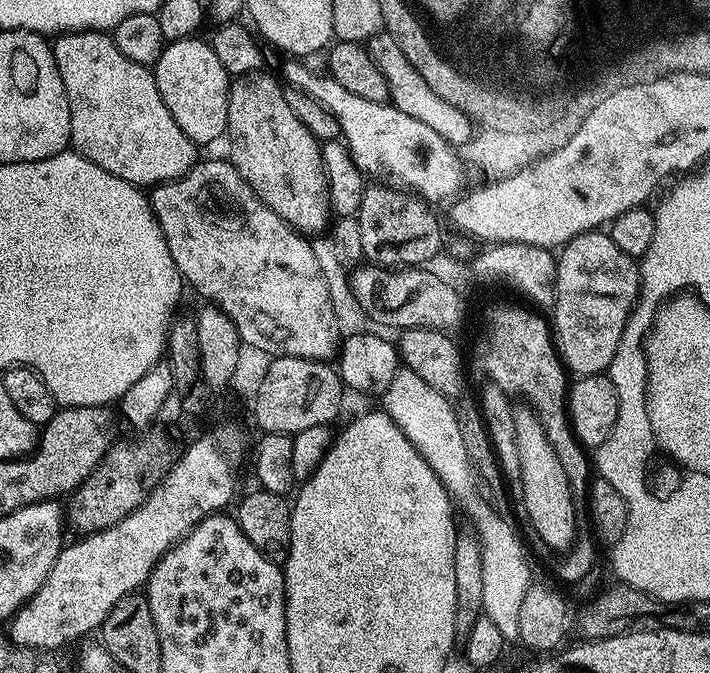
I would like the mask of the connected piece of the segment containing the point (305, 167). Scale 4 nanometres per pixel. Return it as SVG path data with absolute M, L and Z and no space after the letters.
M257 70L248 72L244 76L237 76L231 81L228 90L228 130L226 140L232 143L232 156L230 155L230 163L238 170L238 174L242 174L242 178L247 184L258 194L258 198L262 198L262 202L266 202L266 206L270 206L270 210L277 212L279 216L288 224L291 224L297 232L301 234L320 234L325 230L324 223L330 217L330 205L328 203L328 179L324 173L324 154L322 151L321 141L317 140L314 134L310 134L310 130L306 130L306 126L302 126L302 122L298 122L298 114L294 114L294 110L290 110L290 102L286 102L284 97L284 88L279 84L270 73L265 70Z

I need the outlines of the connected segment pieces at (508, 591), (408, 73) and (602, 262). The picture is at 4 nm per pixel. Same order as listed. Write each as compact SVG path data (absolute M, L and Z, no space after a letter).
M486 514L480 520L478 535L482 546L482 602L484 615L498 626L505 642L519 641L518 618L522 598L533 583L532 568L528 565L528 556L524 553L524 544L516 537L510 525L504 524L496 514Z
M385 30L377 32L368 39L366 47L378 70L382 70L382 78L386 78L388 100L395 108L402 110L402 114L410 114L410 118L418 118L418 122L430 126L430 130L437 134L442 134L442 138L446 138L450 145L459 146L468 140L472 129L464 124L464 112L452 106L449 101L443 100L428 81L424 80L422 72L407 61L402 46L389 32Z
M607 231L583 232L559 249L556 262L556 306L550 312L550 327L554 333L556 350L569 373L576 372L577 377L607 373L618 350L618 342L622 342L626 322L639 298L640 265L630 254L622 254L622 250L614 246Z

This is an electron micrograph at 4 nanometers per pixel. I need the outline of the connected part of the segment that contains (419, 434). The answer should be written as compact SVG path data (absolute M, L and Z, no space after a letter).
M404 366L394 374L394 382L390 382L390 390L384 392L382 403L383 411L388 413L402 434L410 438L418 454L422 454L434 474L438 474L449 493L457 494L463 488L473 487L474 469L461 439L457 409L452 408L453 401L449 397L438 394L434 386L426 386L414 370Z

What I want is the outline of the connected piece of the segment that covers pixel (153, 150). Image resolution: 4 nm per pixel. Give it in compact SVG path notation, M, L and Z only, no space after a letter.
M104 30L65 32L57 35L51 45L70 106L70 144L75 151L102 166L102 170L110 170L110 174L137 186L155 186L165 180L176 180L192 169L198 160L197 145L186 138L178 122L174 122L174 114L170 114L149 65L130 62Z

